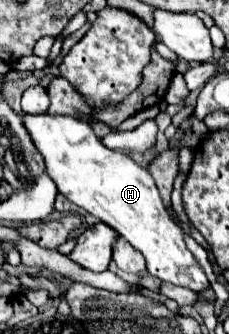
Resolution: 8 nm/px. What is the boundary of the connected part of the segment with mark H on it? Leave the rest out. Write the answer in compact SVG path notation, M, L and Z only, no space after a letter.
M50 113L48 115L22 115L22 121L24 121L24 127L26 127L30 139L34 141L36 149L44 157L46 171L48 171L50 179L54 179L58 191L66 199L70 199L74 205L86 209L90 215L94 215L100 221L104 221L106 225L110 225L134 249L138 249L146 257L146 265L148 265L150 275L154 275L154 277L158 277L162 281L180 285L180 287L188 287L188 289L192 289L196 293L200 293L208 285L208 279L206 279L202 267L198 265L194 255L184 245L182 231L168 217L168 211L166 211L166 207L164 207L164 203L160 199L158 187L156 187L152 175L146 169L136 165L126 153L108 149L102 143L102 139L98 139L96 133L84 121L70 119L70 115L50 115Z

